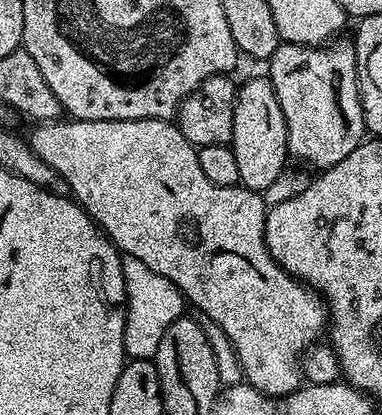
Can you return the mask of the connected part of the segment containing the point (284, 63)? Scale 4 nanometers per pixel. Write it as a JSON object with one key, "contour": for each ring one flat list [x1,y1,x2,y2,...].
{"contour":[[344,40,323,47,280,43,266,62,266,76,272,82,274,95,278,95,278,107,282,107,282,115,286,119,288,156,313,165,316,171,329,169,334,163,342,163,342,159,346,159,346,155,350,155,350,151,354,151,354,147,358,147,366,137,360,76,356,70,356,47,351,40]]}

